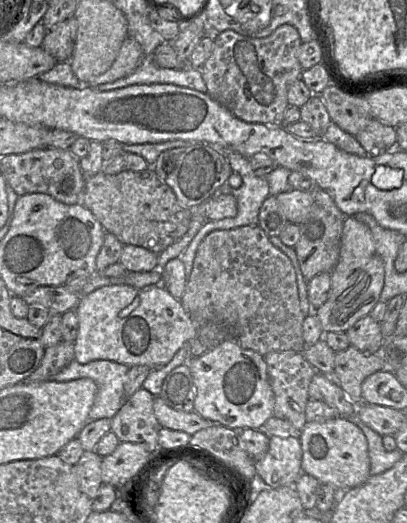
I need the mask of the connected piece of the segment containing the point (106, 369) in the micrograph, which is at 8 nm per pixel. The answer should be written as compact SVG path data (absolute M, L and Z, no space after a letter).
M72 360L50 381L66 382L80 378L92 379L97 392L88 414L88 422L101 418L111 419L125 401L124 380L130 367L110 360L93 360L79 364Z

